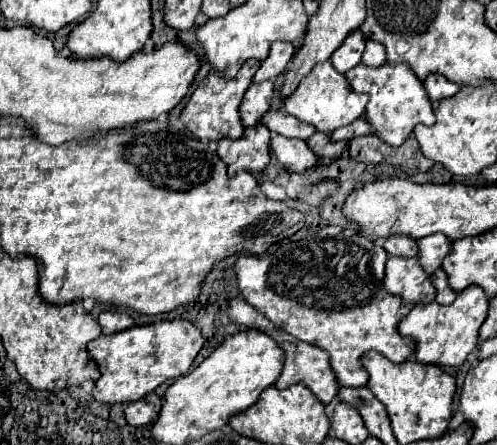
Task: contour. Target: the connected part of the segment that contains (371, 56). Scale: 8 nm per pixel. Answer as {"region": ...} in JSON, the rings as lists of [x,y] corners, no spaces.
{"region":[[[367,40],[367,46],[365,46],[365,52],[363,52],[363,64],[367,66],[383,66],[387,62],[385,58],[385,48],[373,40]]]}

